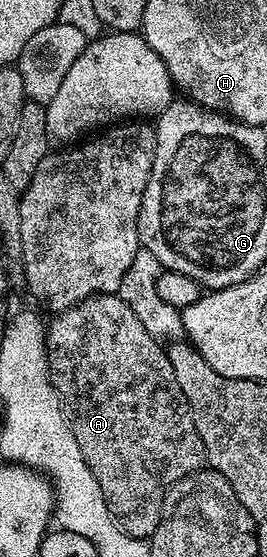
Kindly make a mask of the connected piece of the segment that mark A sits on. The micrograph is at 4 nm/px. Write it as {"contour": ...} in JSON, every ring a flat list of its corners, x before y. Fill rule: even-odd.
{"contour":[[97,293,73,307,69,307,64,313,54,314,46,326,46,342,51,382,63,403,67,422,71,424,73,431,73,439,77,439,77,447,81,447,81,455,85,459,85,463,89,463,89,471,93,471,93,475,101,487,101,495,105,495,105,503,109,507,113,519,129,536,149,539,157,531,157,523,161,519,163,500,167,490,172,485,176,485,182,477,199,472,205,465,201,435,197,435,197,427,193,423,193,411,189,407,185,391,181,391,181,386,177,384,177,375,173,375,173,367,167,358,166,348,153,335,149,335,149,331,145,331,145,327,141,327,141,319,137,319,137,315,133,315,133,311,129,311,129,307,114,293],[103,321,111,321,111,341,107,338,107,329,103,326]]}

